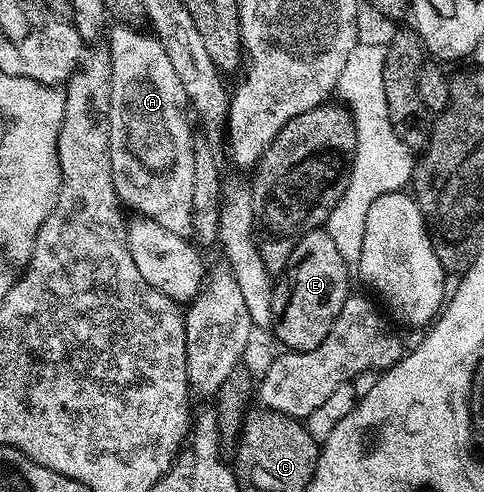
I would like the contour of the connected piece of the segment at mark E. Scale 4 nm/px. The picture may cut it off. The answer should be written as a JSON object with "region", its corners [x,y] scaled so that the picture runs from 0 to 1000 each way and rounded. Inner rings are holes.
{"region":[[[669,465],[632,470],[628,482],[603,506],[579,565],[566,585],[562,612],[562,675],[595,713],[634,713],[653,709],[669,685],[678,685],[678,669],[686,669],[686,652],[711,628],[711,612],[723,606],[725,537],[702,522],[686,482]]]}

